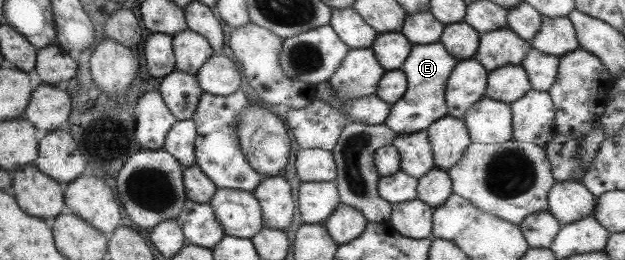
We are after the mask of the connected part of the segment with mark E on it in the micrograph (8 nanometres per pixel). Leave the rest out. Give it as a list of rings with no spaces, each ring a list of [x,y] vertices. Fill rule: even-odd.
[[[440,41],[413,45],[401,67],[406,76],[406,90],[400,99],[390,105],[390,112],[383,124],[397,135],[408,135],[426,131],[432,122],[446,115],[445,84],[456,64],[457,61],[446,52]]]

